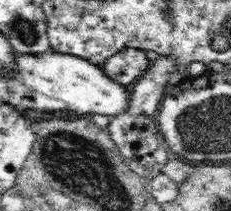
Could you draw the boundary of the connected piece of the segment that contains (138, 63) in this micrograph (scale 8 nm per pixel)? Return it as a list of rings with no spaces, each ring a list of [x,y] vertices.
[[[129,47],[110,56],[100,67],[115,82],[131,86],[150,65],[146,51]]]

